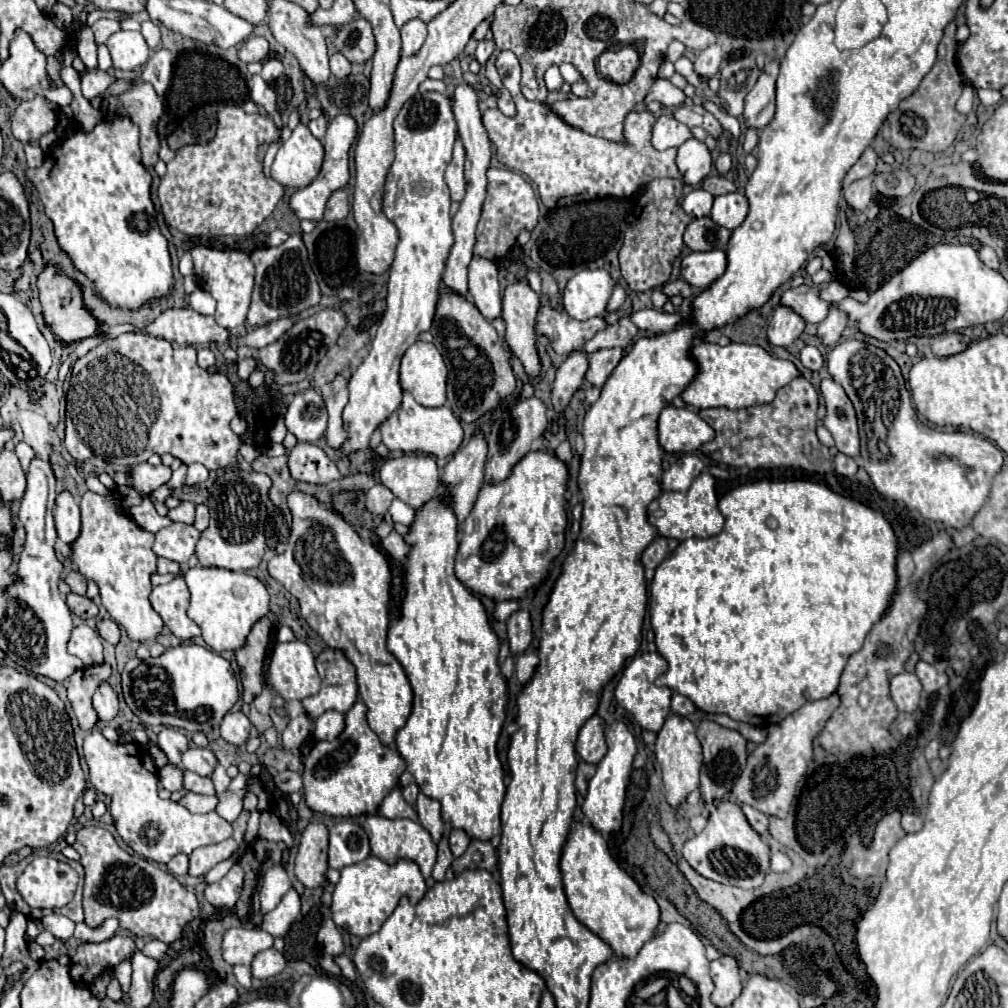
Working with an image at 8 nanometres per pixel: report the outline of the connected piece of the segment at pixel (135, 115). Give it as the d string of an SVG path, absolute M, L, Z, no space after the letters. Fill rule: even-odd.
M132 82L132 88L108 98L108 120L118 116L128 116L134 124L140 126L140 148L146 168L152 168L158 162L158 118L162 116L162 100L152 88L150 82Z

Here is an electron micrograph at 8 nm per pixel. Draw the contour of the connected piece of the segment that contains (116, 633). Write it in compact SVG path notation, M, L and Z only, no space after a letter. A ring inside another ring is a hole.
M98 620L96 622L96 630L110 644L118 644L118 640L120 640L120 628L118 628L118 624L114 620Z

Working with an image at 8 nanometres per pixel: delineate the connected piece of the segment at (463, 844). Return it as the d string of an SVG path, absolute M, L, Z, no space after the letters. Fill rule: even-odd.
M452 830L450 832L450 848L452 848L452 854L456 858L464 854L464 850L468 848L468 844L470 844L470 836L464 830Z

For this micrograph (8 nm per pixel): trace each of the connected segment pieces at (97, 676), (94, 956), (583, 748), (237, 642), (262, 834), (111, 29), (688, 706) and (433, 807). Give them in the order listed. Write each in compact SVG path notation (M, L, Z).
M96 664L84 670L76 670L70 676L68 684L68 702L78 718L82 730L92 730L96 722L96 714L92 710L92 694L94 690L110 680L110 664Z
M114 936L100 944L84 944L76 950L72 958L72 978L80 982L80 986L90 986L102 970L114 968L122 958L132 956L134 942L132 938Z
M594 714L582 728L578 734L578 742L576 742L576 752L584 762L590 764L598 764L600 758L604 758L604 750L606 750L606 742L604 742L604 728L606 722Z
M194 566L184 574L184 580L192 594L188 616L200 626L204 642L214 652L238 650L240 646L244 646L244 638L248 636L252 626L268 614L270 596L266 586L246 572L232 572L214 566Z
M262 812L259 821L258 838L263 840L272 840L274 838L274 842L282 840L282 842L288 844L288 848L294 844L287 826L272 812Z
M102 18L102 20L98 20L98 22L92 24L92 30L94 30L94 36L96 36L96 44L104 44L110 38L110 34L114 34L114 32L120 30L120 22Z
M674 694L672 696L672 712L680 714L680 716L690 716L696 712L696 706L682 694Z
M420 792L418 800L416 800L416 810L420 816L420 824L432 834L432 840L438 842L444 832L444 822L440 816L440 802L434 798L428 798L426 794Z

